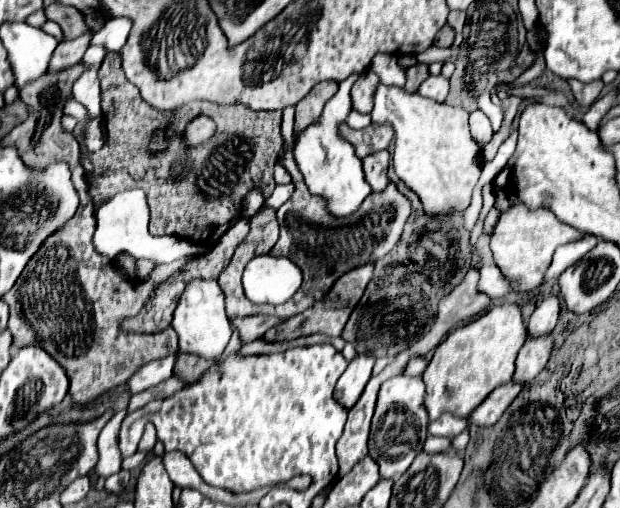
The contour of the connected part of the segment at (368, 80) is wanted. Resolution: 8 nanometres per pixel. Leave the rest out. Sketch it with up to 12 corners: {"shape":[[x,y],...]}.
{"shape":[[368,70],[352,86],[352,108],[370,114],[378,76]]}

